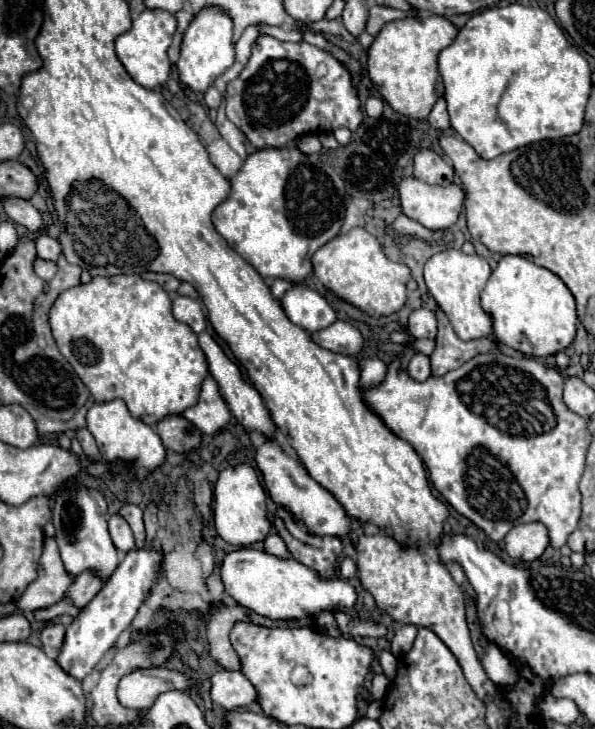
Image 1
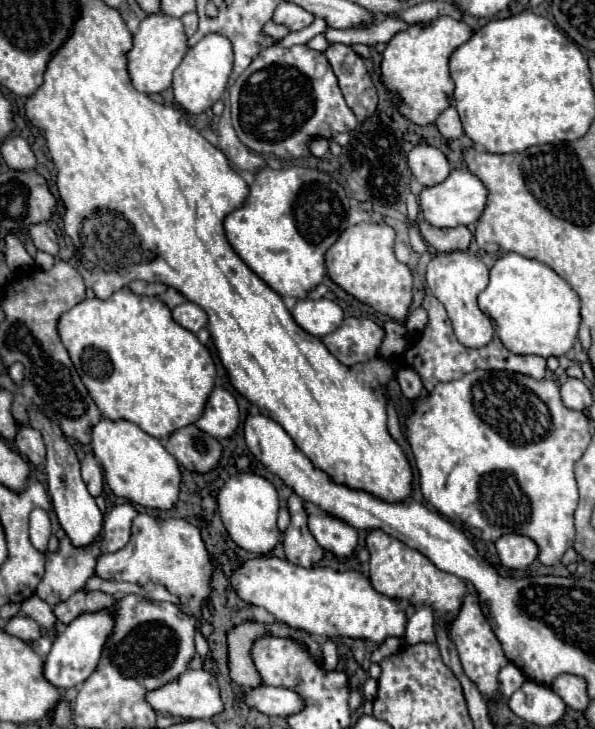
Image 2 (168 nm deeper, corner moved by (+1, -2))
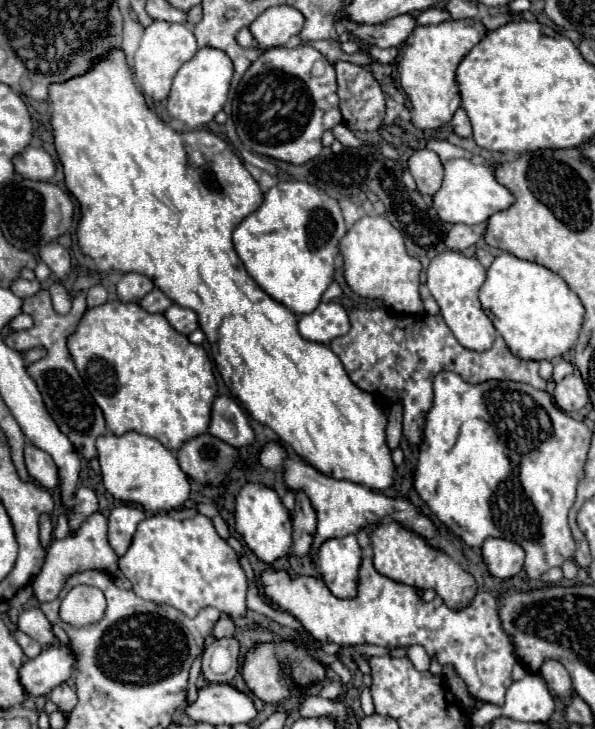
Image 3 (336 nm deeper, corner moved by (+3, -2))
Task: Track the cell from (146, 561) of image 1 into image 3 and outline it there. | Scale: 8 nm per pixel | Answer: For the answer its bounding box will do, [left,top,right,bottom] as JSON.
[18,646,74,696]

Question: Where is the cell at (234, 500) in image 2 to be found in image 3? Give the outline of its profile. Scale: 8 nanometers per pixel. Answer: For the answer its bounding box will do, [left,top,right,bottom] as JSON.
[236,484,292,564]

